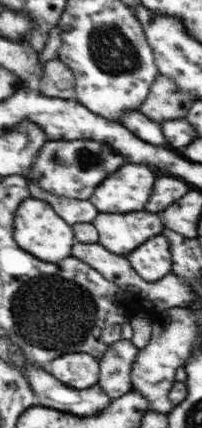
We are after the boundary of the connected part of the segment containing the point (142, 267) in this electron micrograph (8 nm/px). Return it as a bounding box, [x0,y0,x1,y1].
[128,236,172,282]

